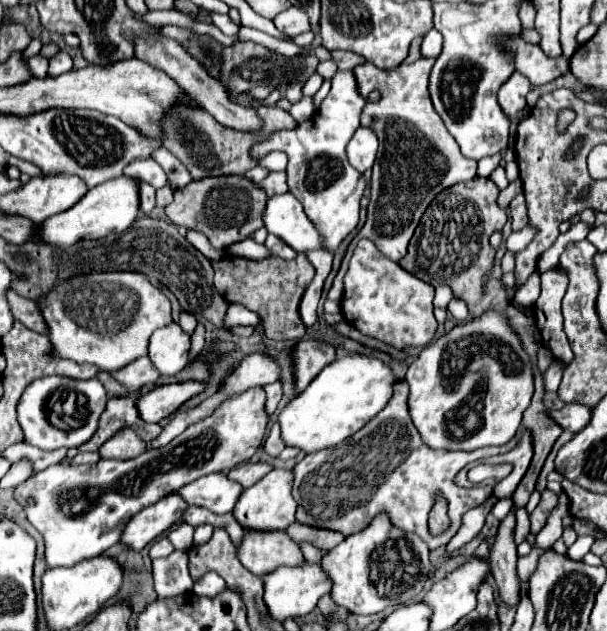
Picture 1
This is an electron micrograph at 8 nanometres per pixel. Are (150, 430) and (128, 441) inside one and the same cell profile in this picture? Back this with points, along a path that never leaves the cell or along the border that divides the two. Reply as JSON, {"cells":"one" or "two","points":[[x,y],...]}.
{"cells":"two","points":[[98,452],[103,442],[106,442],[126,426],[136,431],[137,435],[148,445]]}

